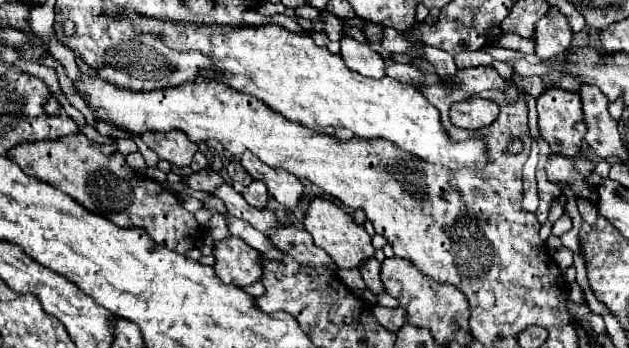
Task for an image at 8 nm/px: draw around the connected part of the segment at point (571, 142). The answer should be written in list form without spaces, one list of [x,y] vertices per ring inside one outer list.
[[[548,88],[546,92],[542,92],[538,96],[536,110],[538,110],[538,128],[542,132],[542,138],[550,144],[552,152],[566,154],[568,158],[578,154],[584,134],[586,134],[586,122],[584,122],[584,114],[582,114],[580,94],[564,90],[564,88]]]

